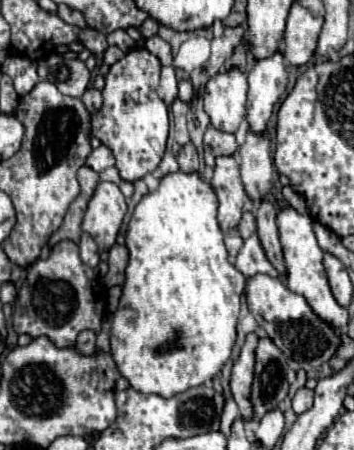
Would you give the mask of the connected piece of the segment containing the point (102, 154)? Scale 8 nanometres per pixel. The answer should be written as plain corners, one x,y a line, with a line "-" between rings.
101,145
101,147
97,147
97,149
87,157
87,165
89,165
91,169
95,169
95,171
103,171
103,169
115,165
115,157
113,157
113,153
111,153
109,147

